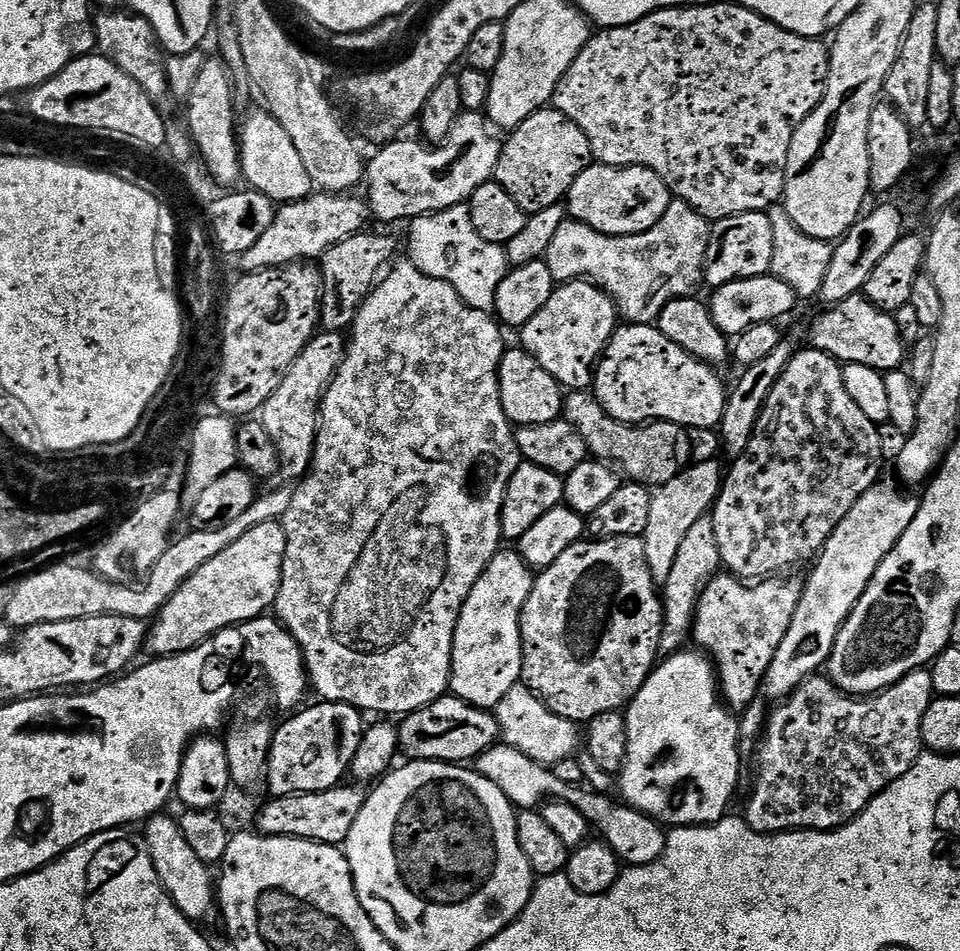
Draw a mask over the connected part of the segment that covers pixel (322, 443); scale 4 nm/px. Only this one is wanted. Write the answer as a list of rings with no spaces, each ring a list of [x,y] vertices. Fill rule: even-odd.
[[[404,258],[402,262],[393,263],[381,275],[377,285],[372,289],[372,293],[362,302],[362,306],[358,310],[358,314],[354,318],[350,329],[350,339],[347,341],[344,350],[344,361],[340,364],[340,369],[336,371],[336,376],[332,379],[332,385],[326,390],[324,401],[320,403],[320,433],[316,435],[316,449],[312,455],[312,467],[307,476],[303,477],[295,485],[292,492],[292,501],[286,510],[286,514],[280,521],[281,528],[286,534],[287,546],[286,554],[284,555],[284,565],[282,566],[282,582],[280,589],[276,595],[276,603],[274,605],[275,615],[278,617],[281,624],[287,628],[288,633],[299,642],[300,652],[304,656],[304,666],[308,670],[308,678],[314,692],[317,692],[321,701],[329,704],[349,704],[360,709],[365,714],[371,712],[385,712],[385,717],[400,718],[409,712],[425,708],[430,702],[440,699],[445,695],[450,688],[450,669],[452,666],[452,643],[454,642],[454,630],[456,623],[460,617],[462,606],[466,602],[466,598],[470,594],[470,590],[474,590],[474,582],[478,582],[478,578],[486,570],[486,566],[496,557],[497,552],[502,548],[502,506],[506,498],[506,490],[510,478],[514,474],[514,470],[518,470],[518,466],[522,462],[522,457],[518,446],[516,445],[516,433],[514,425],[509,420],[506,413],[502,410],[502,402],[500,401],[500,363],[506,351],[506,343],[504,344],[504,336],[501,325],[489,313],[482,310],[474,310],[463,300],[458,294],[458,290],[454,290],[454,286],[450,286],[446,282],[442,282],[438,278],[430,278],[426,274],[422,274],[422,270],[418,270],[412,264],[412,261]],[[376,524],[380,524],[380,528],[376,528],[376,536],[372,536],[372,544],[368,544],[368,548],[364,547],[368,534],[372,532]],[[356,556],[364,556],[364,560],[360,560],[360,564],[356,564],[356,568],[350,568]],[[320,580],[324,582],[334,582],[340,584],[344,580],[344,596],[340,596],[340,604],[332,604],[330,608],[330,600],[332,594],[320,596]],[[328,618],[328,632],[332,632],[332,640],[336,640],[336,648],[334,642],[328,642],[328,646],[320,646],[320,620],[326,622]]]

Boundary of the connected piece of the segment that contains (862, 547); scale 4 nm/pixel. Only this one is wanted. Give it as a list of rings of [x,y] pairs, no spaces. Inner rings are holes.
[[[876,483],[854,502],[850,514],[838,522],[811,565],[812,574],[803,583],[804,592],[800,595],[798,610],[794,610],[790,630],[786,630],[786,638],[782,638],[782,646],[778,646],[774,662],[770,662],[770,670],[764,676],[763,699],[783,701],[803,680],[817,675],[827,665],[834,642],[846,618],[850,618],[854,606],[858,606],[858,598],[866,594],[870,578],[874,578],[886,554],[890,554],[902,534],[906,534],[906,526],[914,522],[920,500],[903,496],[884,483]]]

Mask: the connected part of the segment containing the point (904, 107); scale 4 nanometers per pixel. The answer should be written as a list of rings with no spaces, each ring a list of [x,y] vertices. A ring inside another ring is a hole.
[[[918,6],[914,10],[914,18],[910,18],[910,30],[906,30],[904,41],[900,47],[894,66],[890,66],[890,74],[884,79],[883,95],[889,103],[902,114],[908,127],[919,130],[928,124],[926,118],[926,97],[930,83],[930,74],[938,62],[938,7]]]

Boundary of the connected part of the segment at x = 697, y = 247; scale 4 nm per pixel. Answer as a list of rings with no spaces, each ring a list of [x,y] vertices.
[[[673,199],[657,224],[633,236],[607,236],[582,222],[565,218],[554,233],[550,250],[546,250],[543,260],[546,266],[550,266],[550,274],[558,282],[586,279],[591,284],[597,284],[616,303],[617,313],[627,323],[655,325],[656,319],[670,302],[692,296],[695,288],[704,284],[704,255],[711,233],[712,224],[706,217],[695,212],[685,200]]]

